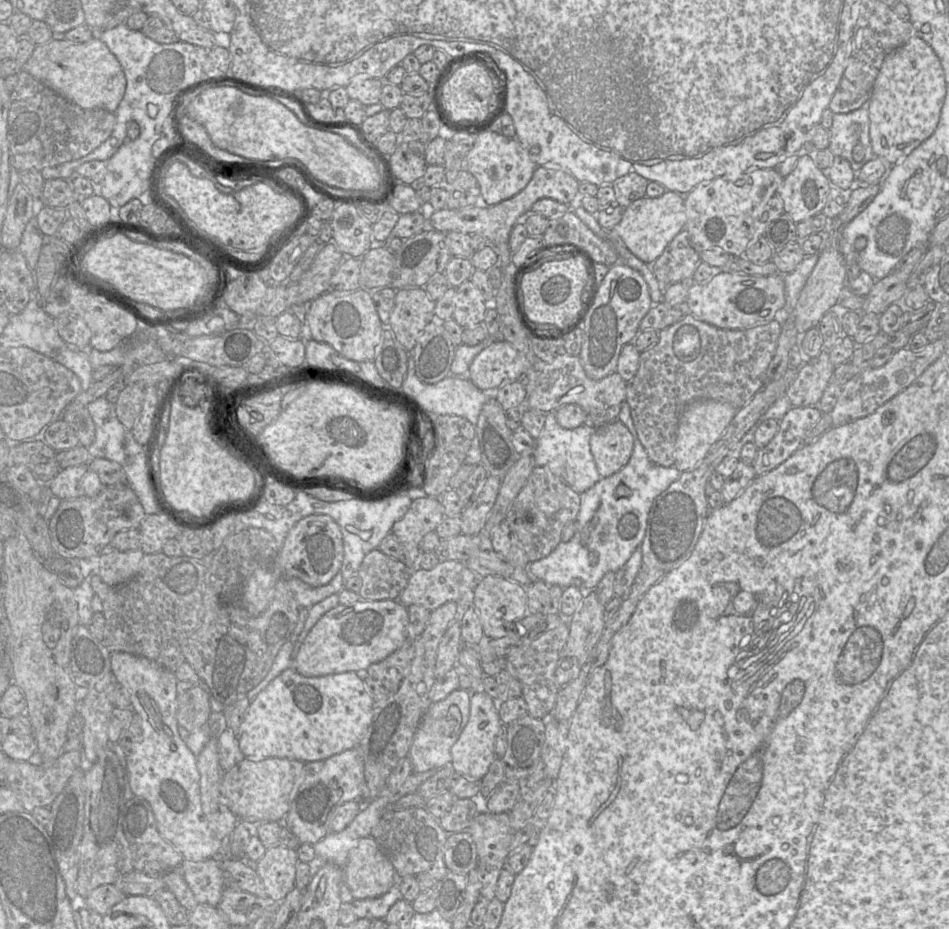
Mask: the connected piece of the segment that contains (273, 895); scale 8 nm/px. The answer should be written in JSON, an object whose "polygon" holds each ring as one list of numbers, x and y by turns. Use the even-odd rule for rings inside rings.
{"polygon":[[279,844,268,848,256,862,255,871,263,882,270,901,281,902,295,888,298,861,296,849]]}

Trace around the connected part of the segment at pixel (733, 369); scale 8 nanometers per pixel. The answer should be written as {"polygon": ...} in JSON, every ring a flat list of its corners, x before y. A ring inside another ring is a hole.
{"polygon":[[686,313,681,320,658,332,656,345,640,353,637,372,626,383,625,398,637,437,653,463,673,466,679,416,688,403,715,400,739,409,766,384,766,372,777,348,782,324,783,321,776,318,747,329,720,329]]}

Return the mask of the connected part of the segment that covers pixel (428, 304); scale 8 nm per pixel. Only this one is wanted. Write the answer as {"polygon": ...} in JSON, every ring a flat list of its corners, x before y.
{"polygon":[[424,288,396,290,394,307,390,314,390,327,396,340,411,351,424,330,435,319,435,301]]}

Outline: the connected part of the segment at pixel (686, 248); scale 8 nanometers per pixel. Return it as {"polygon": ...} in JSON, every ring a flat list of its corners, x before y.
{"polygon":[[685,228,673,238,650,265,662,293,671,284,692,282,693,274,701,262,702,250]]}

